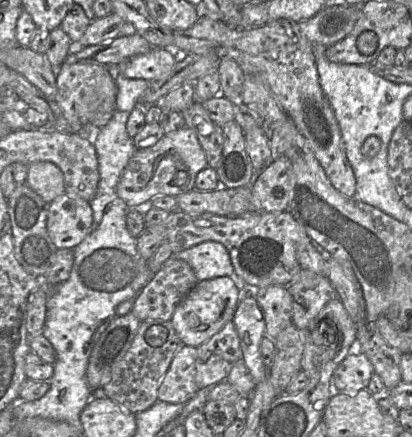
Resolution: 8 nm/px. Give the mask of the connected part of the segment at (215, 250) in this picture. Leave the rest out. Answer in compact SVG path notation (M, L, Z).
M206 241L186 250L172 253L169 259L182 259L193 269L198 281L232 277L235 272L228 250L215 241Z

